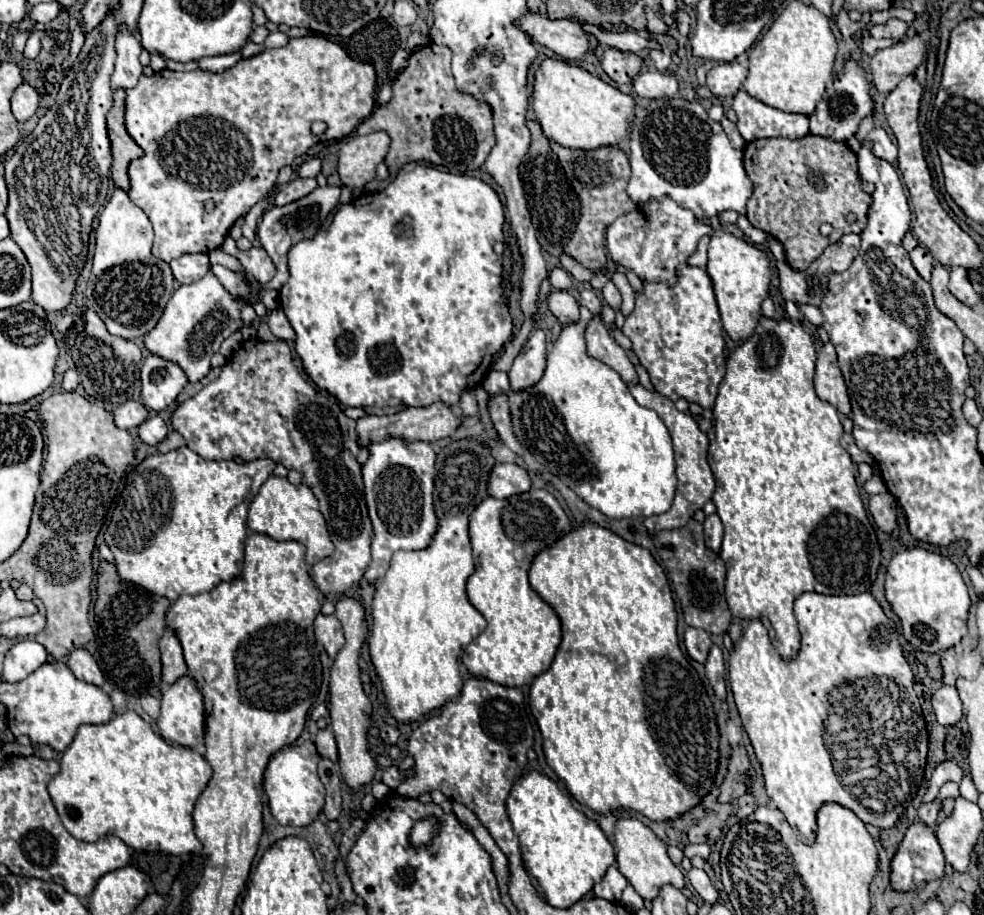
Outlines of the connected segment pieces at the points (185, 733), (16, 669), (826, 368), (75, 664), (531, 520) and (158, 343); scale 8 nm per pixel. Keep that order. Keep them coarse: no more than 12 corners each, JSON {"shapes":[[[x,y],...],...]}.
{"shapes":[[[192,677],[164,691],[156,723],[170,743],[204,741],[204,703]],[[18,641],[6,653],[2,679],[18,683],[46,661],[40,643]],[[832,343],[818,353],[814,389],[850,415],[848,389]],[[86,649],[72,651],[68,667],[80,681],[102,687],[106,677]],[[544,489],[470,513],[466,595],[488,621],[472,677],[524,687],[552,665],[560,619],[528,567],[566,531]],[[212,271],[180,285],[146,349],[202,381],[240,307]]]}

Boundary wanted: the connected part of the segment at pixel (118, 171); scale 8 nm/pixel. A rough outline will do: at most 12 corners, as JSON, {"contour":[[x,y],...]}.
{"contour":[[124,89],[106,115],[112,145],[110,175],[128,191],[128,163],[144,151],[124,127]]}

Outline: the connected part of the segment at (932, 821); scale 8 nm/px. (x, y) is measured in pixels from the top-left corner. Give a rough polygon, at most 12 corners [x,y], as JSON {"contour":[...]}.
{"contour":[[938,801],[918,809],[920,823],[936,827],[940,815]]}

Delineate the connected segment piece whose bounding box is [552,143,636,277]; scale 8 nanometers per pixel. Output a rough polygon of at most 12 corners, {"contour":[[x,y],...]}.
{"contour":[[616,145],[552,151],[580,201],[564,253],[608,271],[606,229],[634,211]]}

